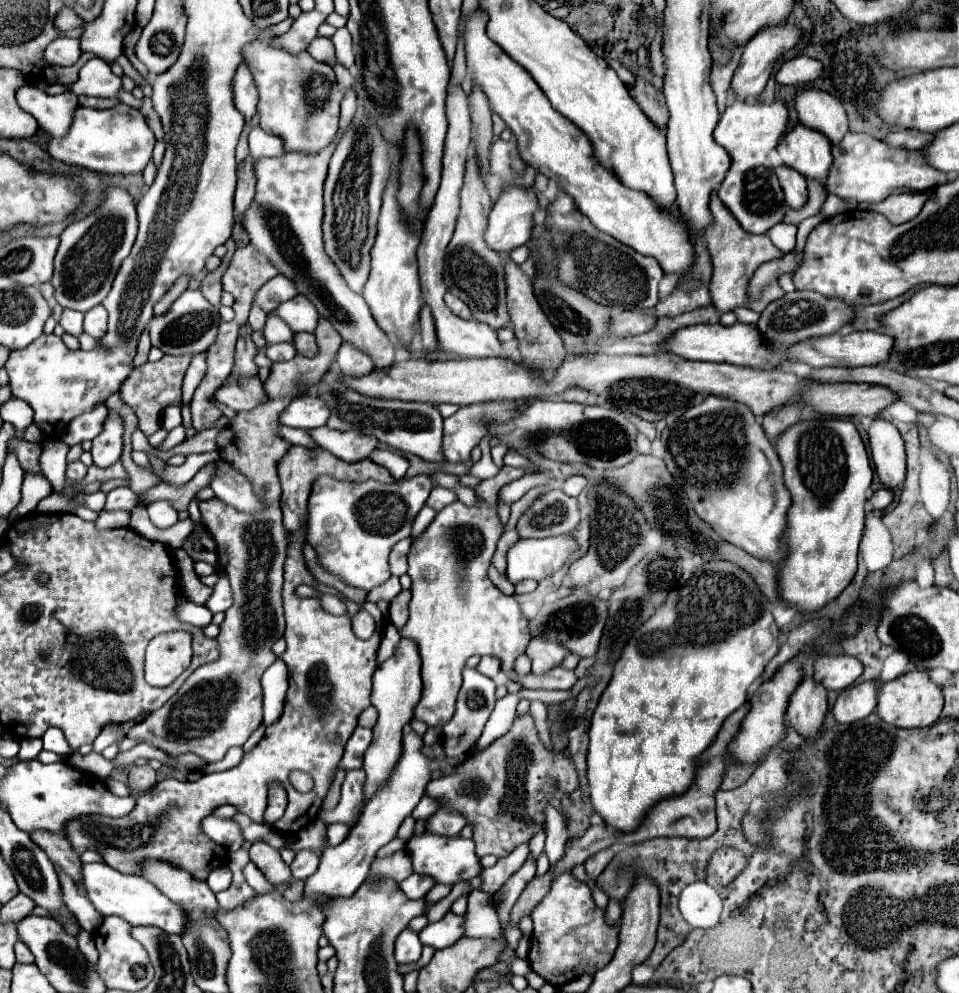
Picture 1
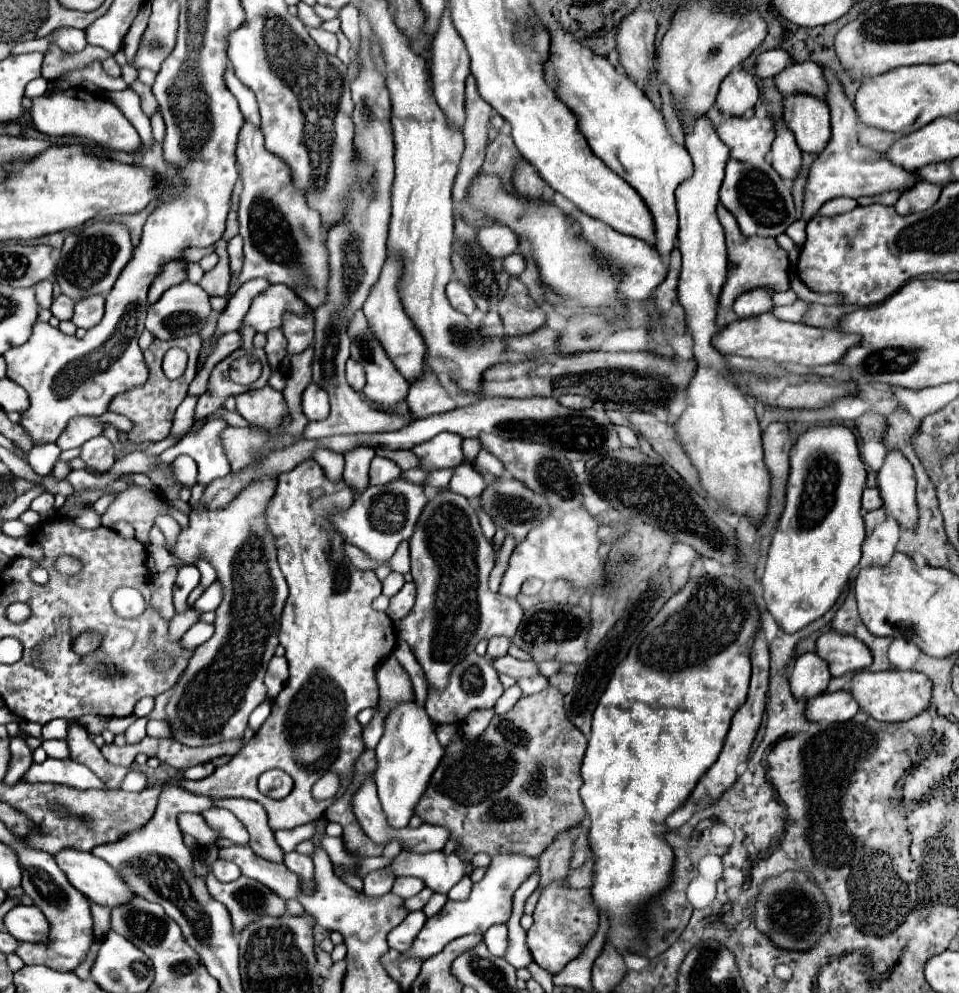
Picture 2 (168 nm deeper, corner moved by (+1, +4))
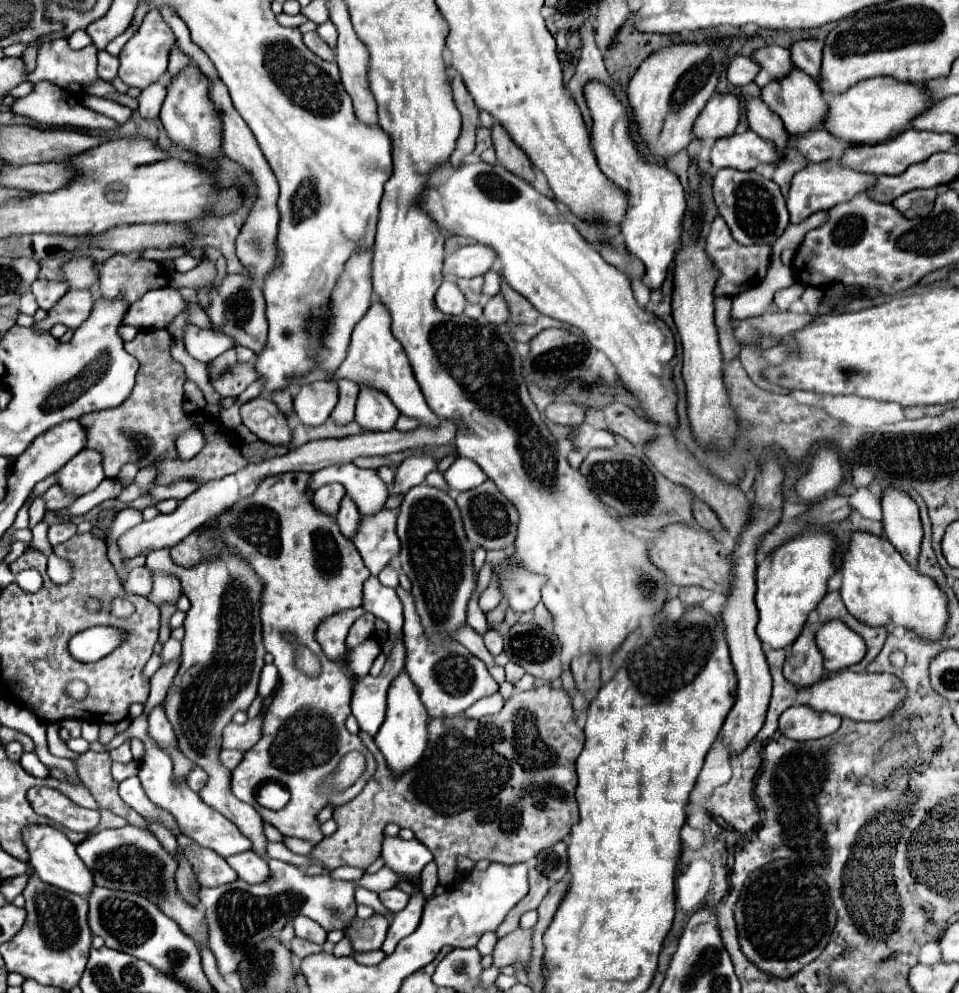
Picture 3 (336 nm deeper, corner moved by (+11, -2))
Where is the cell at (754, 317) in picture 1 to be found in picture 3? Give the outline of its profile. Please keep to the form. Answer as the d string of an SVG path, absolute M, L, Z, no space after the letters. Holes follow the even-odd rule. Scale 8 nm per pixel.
M795 283L795 285L789 287L789 289L777 291L777 293L775 293L775 305L777 305L781 311L787 311L789 305L791 305L793 301L797 301L803 291L805 291L805 285L801 285L801 283Z

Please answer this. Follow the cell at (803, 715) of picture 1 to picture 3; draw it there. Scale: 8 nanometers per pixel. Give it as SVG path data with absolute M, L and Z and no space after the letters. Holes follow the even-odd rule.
M803 631L787 649L783 675L797 689L811 687L823 677L823 657L815 645L815 637L809 631Z

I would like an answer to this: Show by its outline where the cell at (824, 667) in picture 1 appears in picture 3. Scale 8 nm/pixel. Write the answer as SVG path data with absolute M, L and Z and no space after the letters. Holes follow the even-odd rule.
M841 621L825 623L815 635L815 643L825 659L825 671L829 673L837 673L859 663L867 653L861 637L857 637L857 633L847 625L841 625Z

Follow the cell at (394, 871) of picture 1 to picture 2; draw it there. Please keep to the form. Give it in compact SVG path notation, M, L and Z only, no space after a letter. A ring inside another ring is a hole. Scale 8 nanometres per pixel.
M379 869L379 871L373 871L365 877L365 889L363 893L369 895L369 897L381 897L385 893L391 891L393 887L393 881L395 881L395 875L389 873L387 869Z

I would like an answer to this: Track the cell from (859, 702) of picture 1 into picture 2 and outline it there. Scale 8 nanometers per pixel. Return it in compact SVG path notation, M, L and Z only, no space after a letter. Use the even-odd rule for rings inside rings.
M849 691L837 693L821 693L807 701L805 717L815 723L843 723L849 721L859 711L857 701L851 697Z

